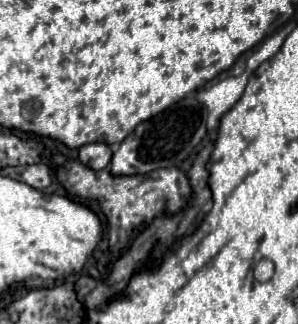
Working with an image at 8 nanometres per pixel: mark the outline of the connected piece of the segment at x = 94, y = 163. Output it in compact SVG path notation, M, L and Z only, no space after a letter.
M96 142L96 144L88 144L88 146L82 146L78 150L78 160L84 164L84 166L90 166L92 170L102 170L110 164L110 158L112 158L112 148L102 144L102 142Z

